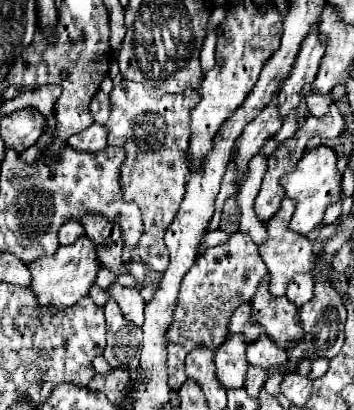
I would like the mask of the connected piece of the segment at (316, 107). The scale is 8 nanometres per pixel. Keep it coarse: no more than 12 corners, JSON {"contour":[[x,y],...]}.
{"contour":[[306,87],[308,111],[314,117],[326,115],[334,103],[332,95],[316,95]]}

